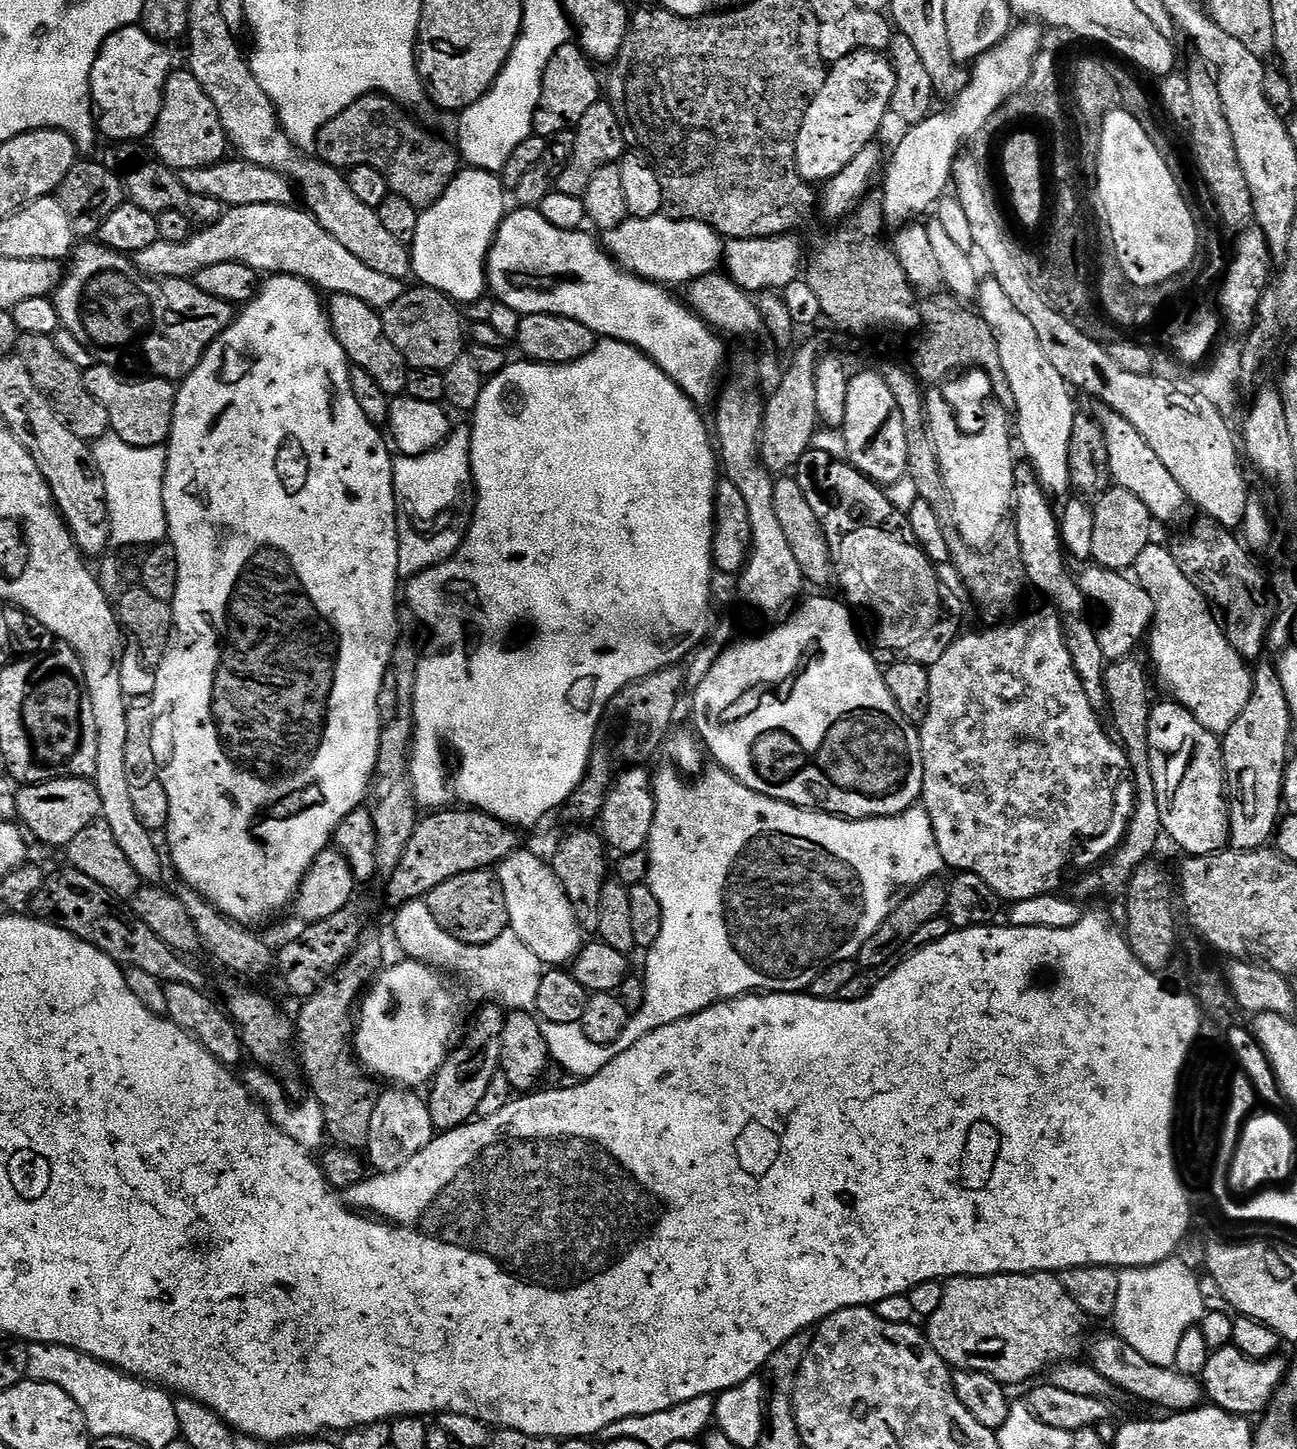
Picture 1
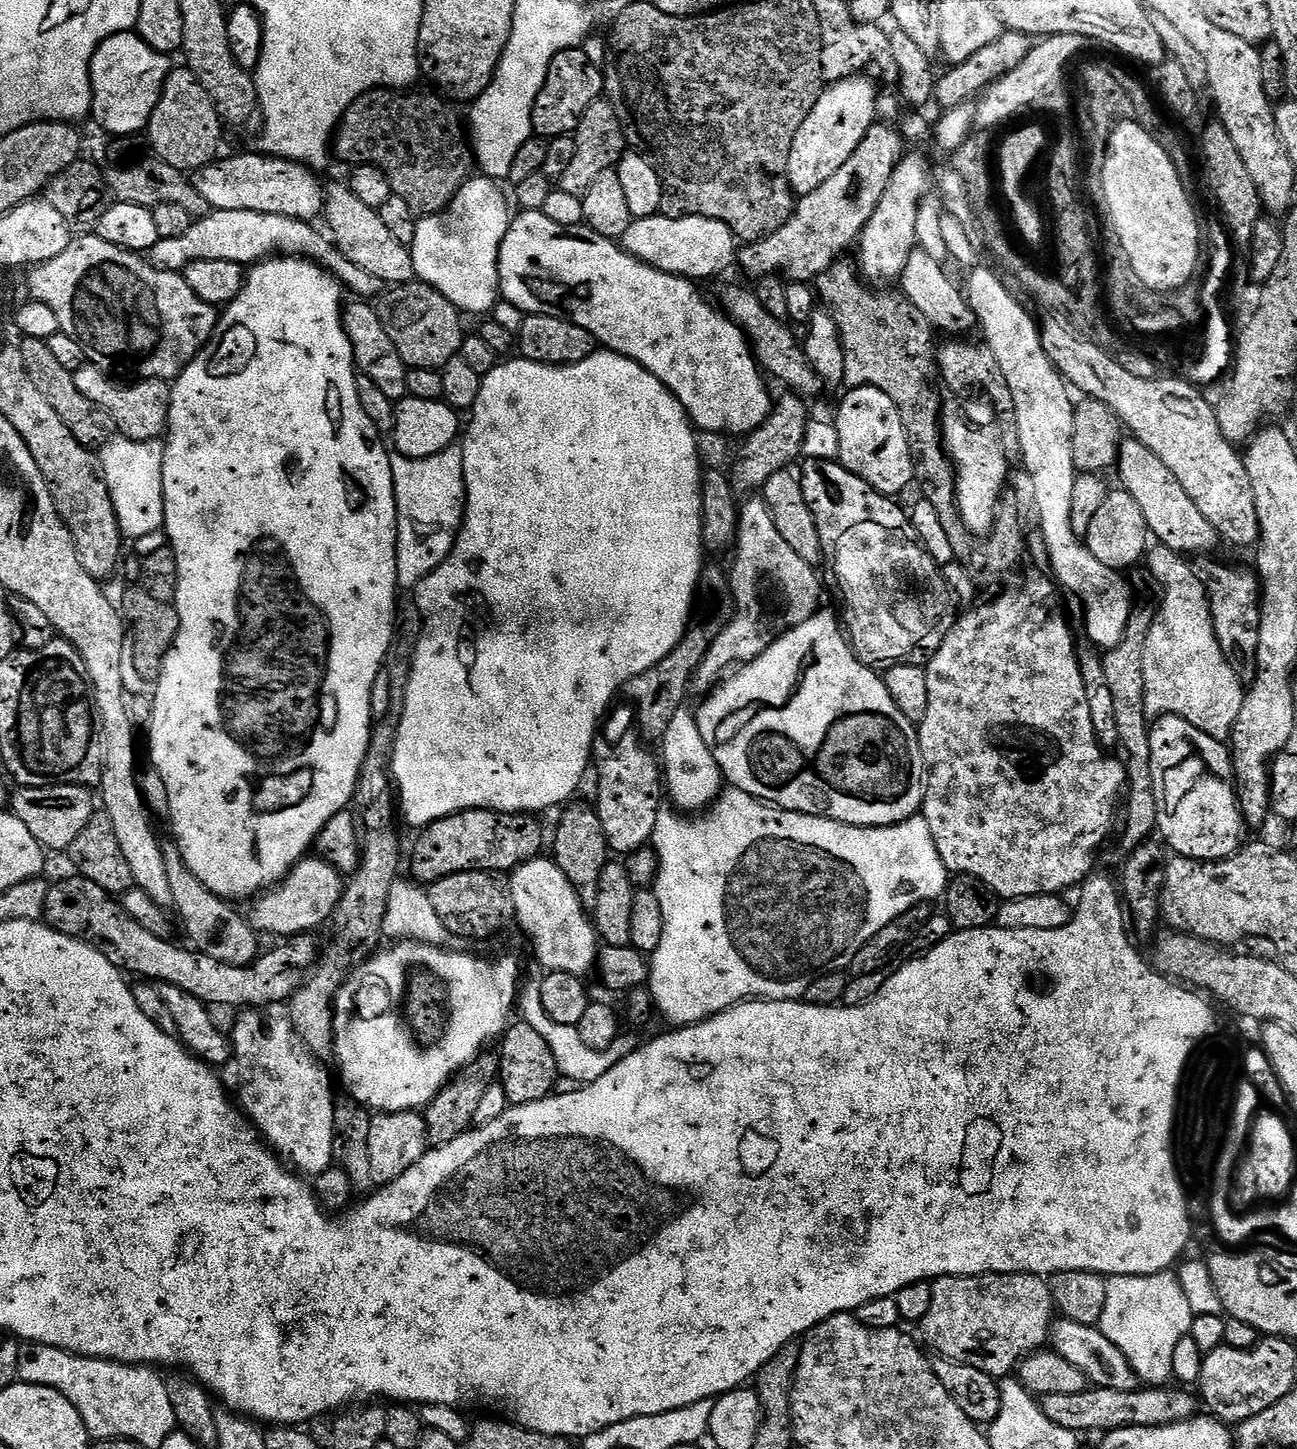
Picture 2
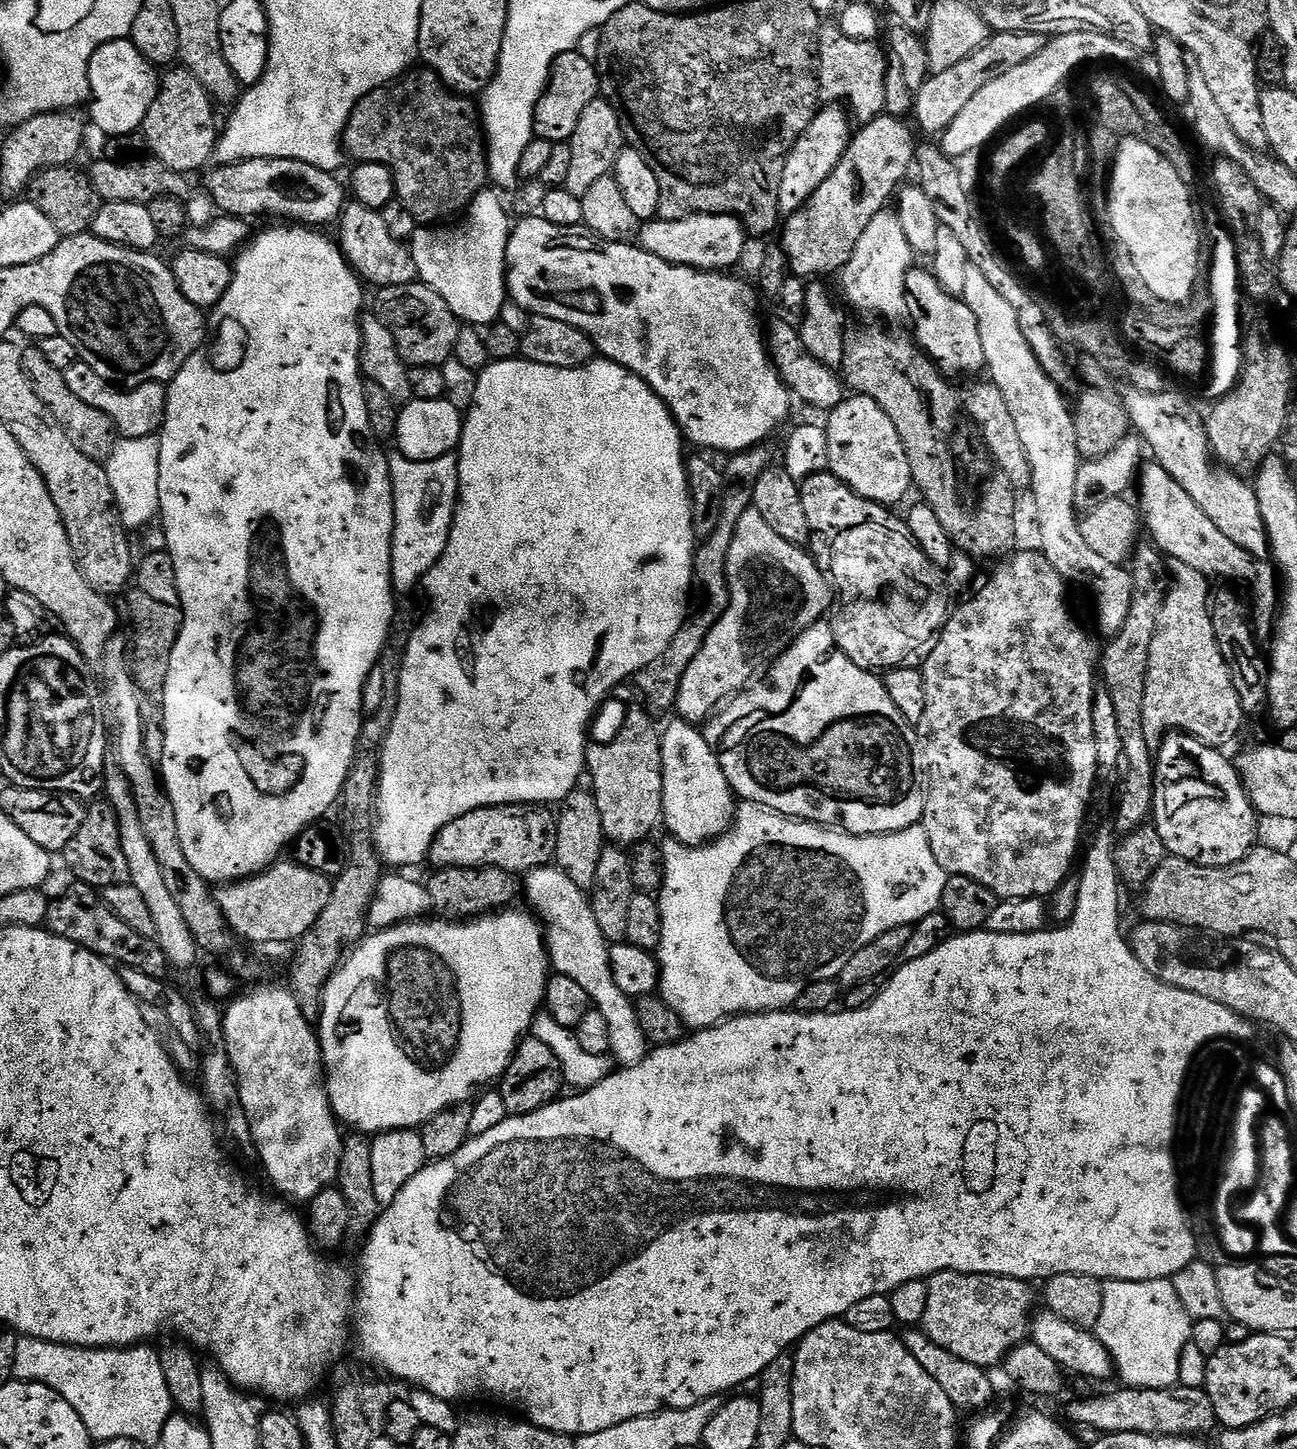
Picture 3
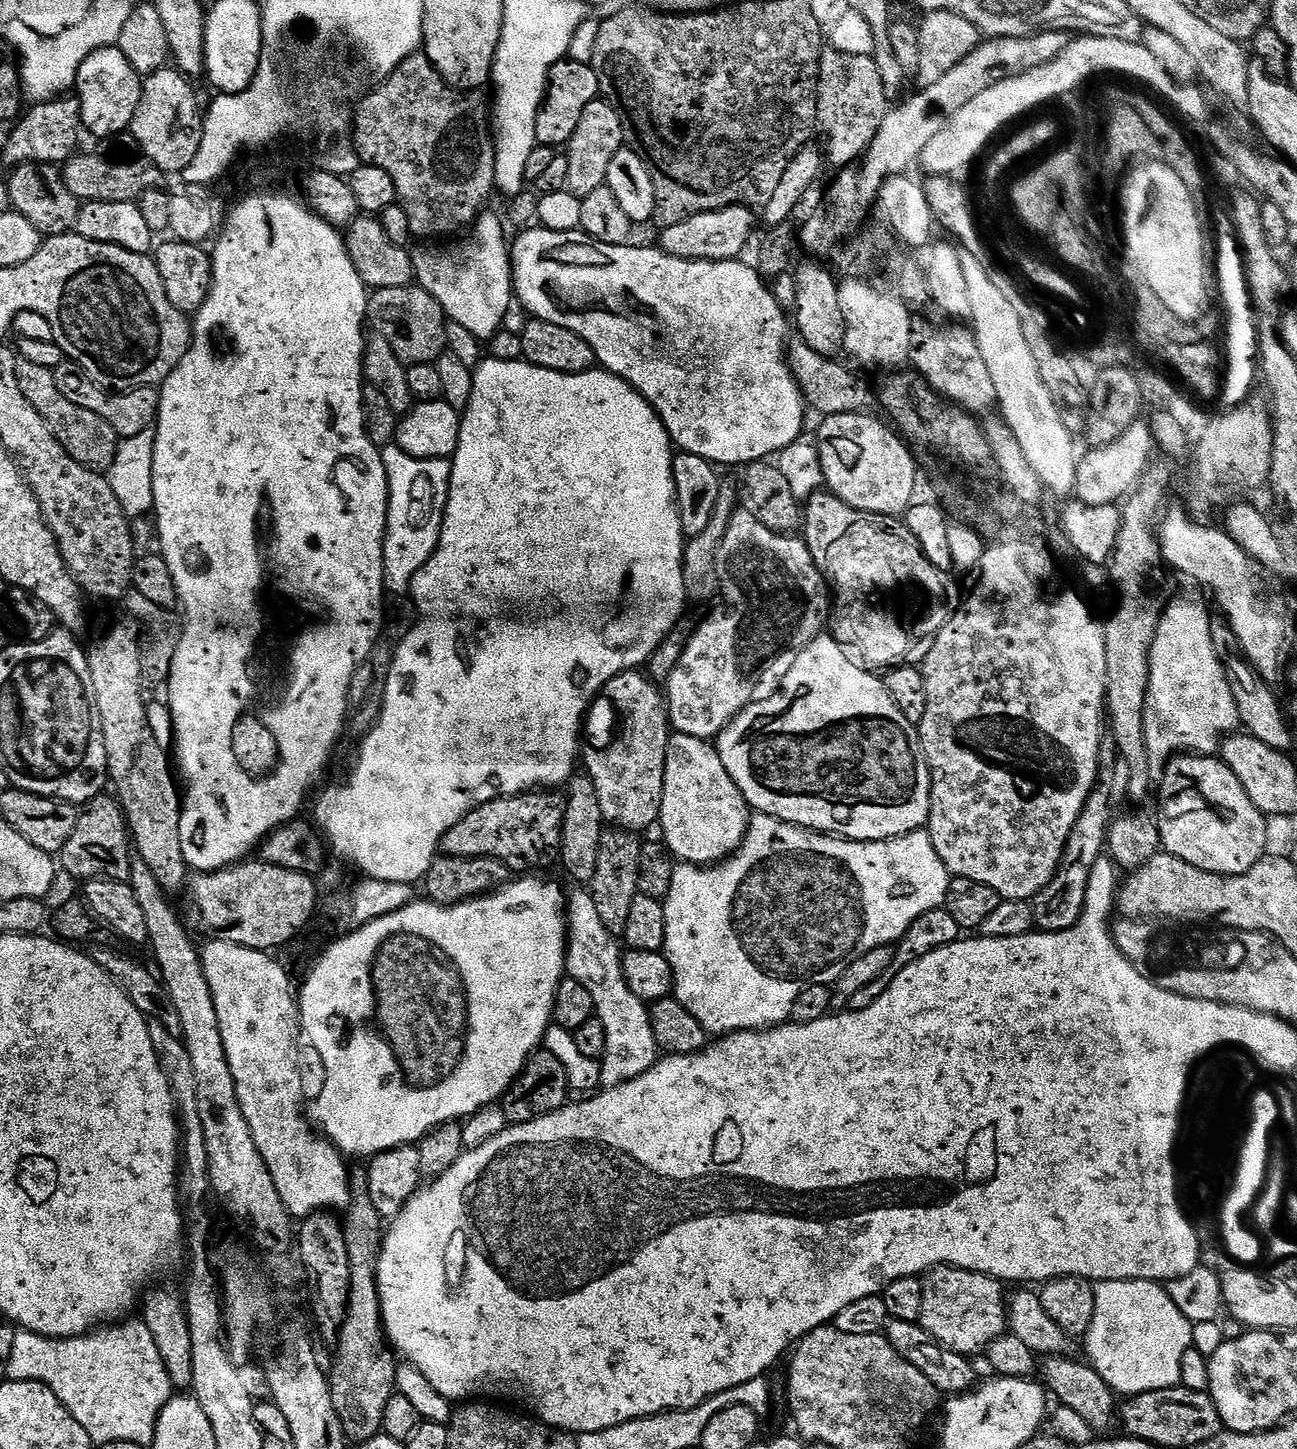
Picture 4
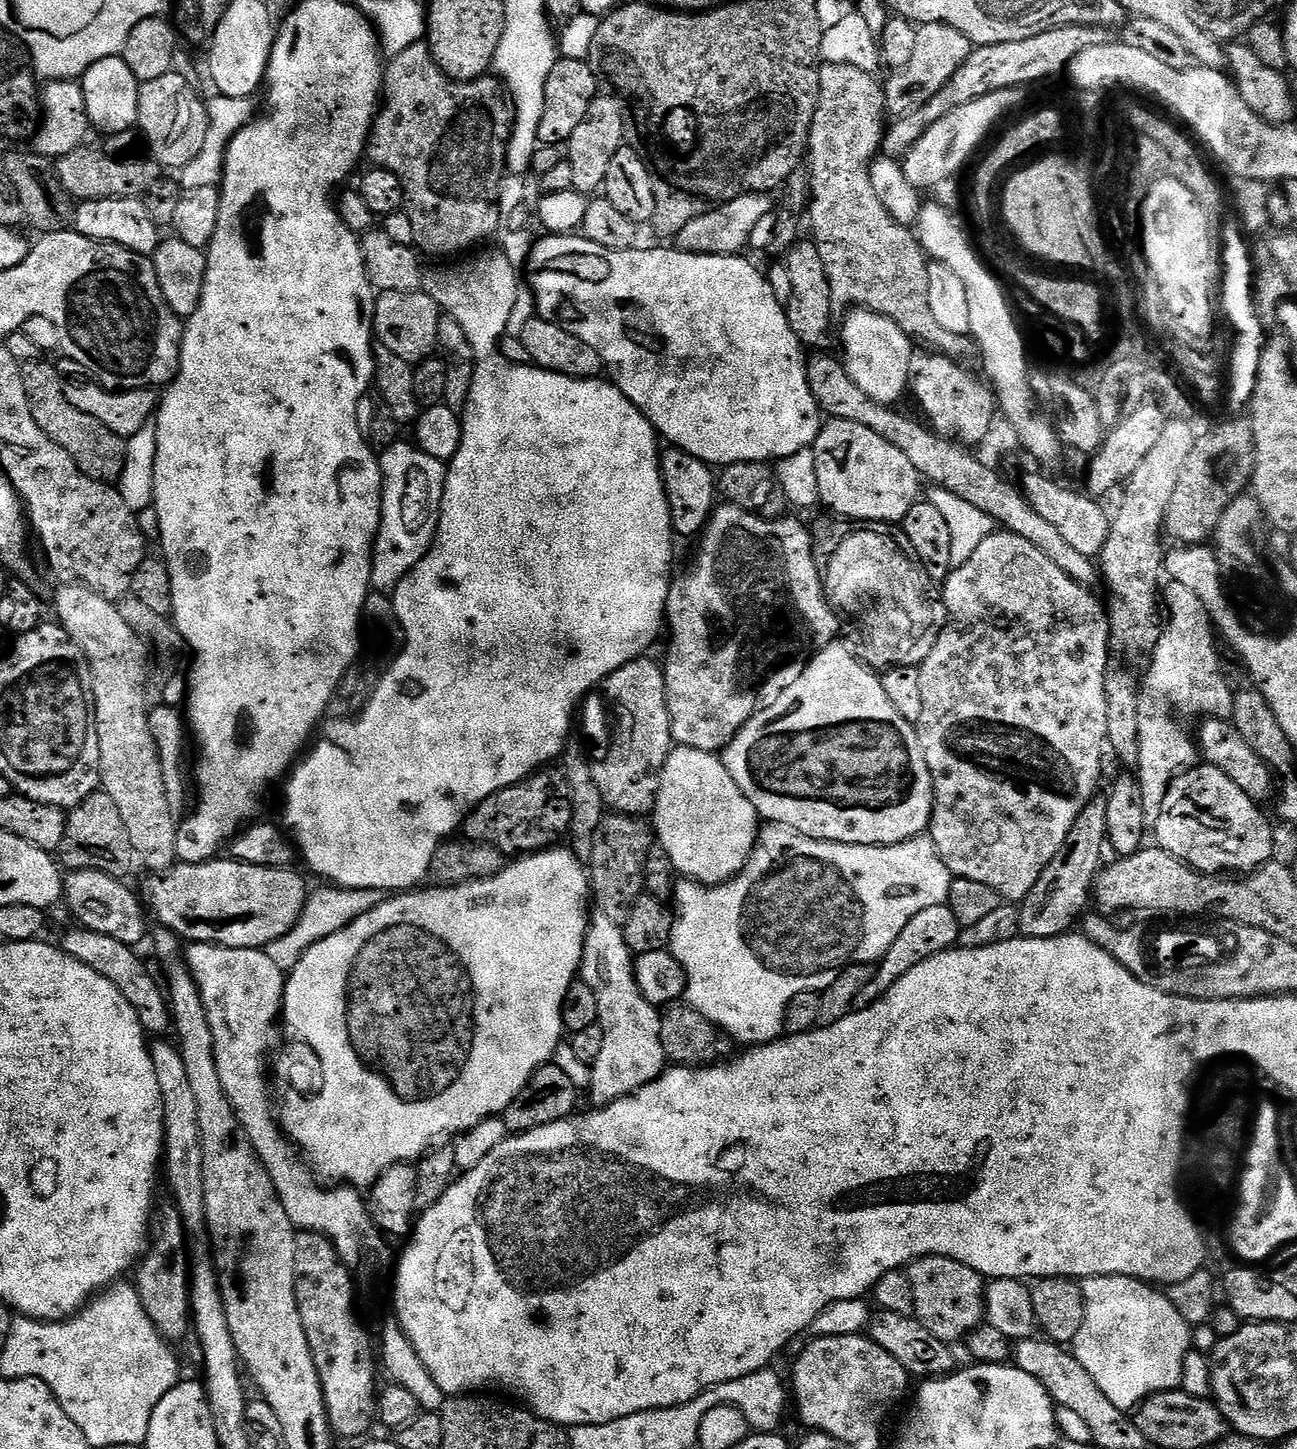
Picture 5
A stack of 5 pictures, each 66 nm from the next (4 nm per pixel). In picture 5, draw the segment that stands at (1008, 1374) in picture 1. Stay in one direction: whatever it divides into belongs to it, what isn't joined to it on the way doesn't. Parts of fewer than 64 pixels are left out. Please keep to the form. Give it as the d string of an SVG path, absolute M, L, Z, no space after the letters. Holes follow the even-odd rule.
M923 1256L907 1265L910 1290L914 1290L916 1319L934 1338L945 1342L963 1341L969 1332L985 1323L985 1277L978 1275L970 1266L945 1256Z

